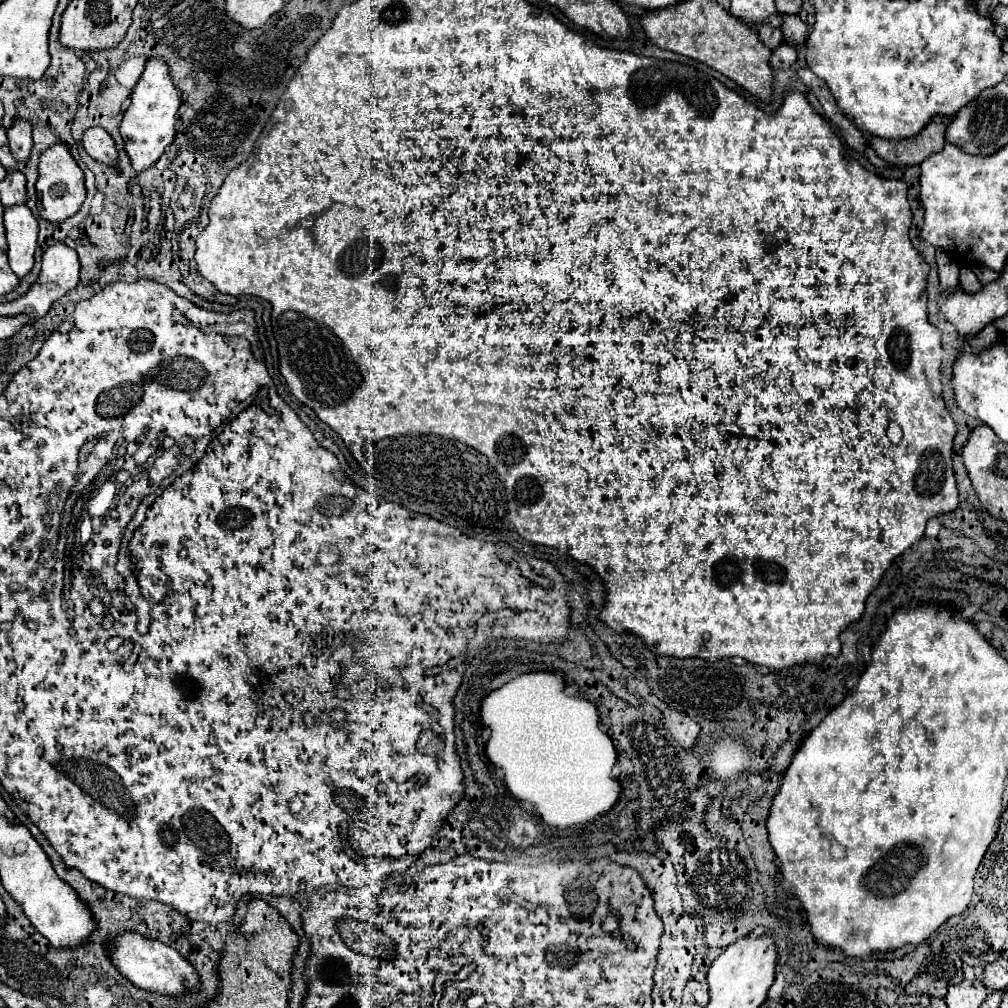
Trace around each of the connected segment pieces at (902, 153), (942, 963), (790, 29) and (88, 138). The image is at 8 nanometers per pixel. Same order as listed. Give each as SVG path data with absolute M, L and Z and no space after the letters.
M936 116L932 122L916 134L916 138L904 138L904 140L884 140L878 136L868 136L872 150L894 166L916 166L924 162L928 156L940 152L946 144L946 116Z
M940 952L924 958L920 972L906 986L906 994L926 994L944 998L948 984L960 984L964 980L962 960L956 952Z
M780 14L780 18L784 20L782 32L784 32L784 40L792 46L800 46L806 40L806 24L800 20L800 16L784 16Z
M92 126L92 128L84 130L82 146L88 152L88 156L92 156L96 162L102 162L102 164L114 164L116 162L114 140L100 126Z

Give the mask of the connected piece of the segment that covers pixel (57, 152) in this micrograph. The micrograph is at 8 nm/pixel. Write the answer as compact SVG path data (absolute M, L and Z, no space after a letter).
M54 144L46 148L40 154L38 160L38 182L36 182L36 192L38 192L38 210L40 216L48 222L62 222L76 214L86 198L86 188L84 188L84 174L74 162L72 154L68 152L66 146Z

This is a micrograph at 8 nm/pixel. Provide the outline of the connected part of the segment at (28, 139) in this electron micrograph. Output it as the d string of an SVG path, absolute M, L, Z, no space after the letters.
M18 120L8 130L8 146L10 146L12 156L18 162L28 160L30 148L32 148L32 124L30 124L30 120Z

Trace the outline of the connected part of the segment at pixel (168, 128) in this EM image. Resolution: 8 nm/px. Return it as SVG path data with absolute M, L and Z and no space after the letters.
M154 58L146 62L146 68L130 94L130 106L124 112L120 124L120 136L124 140L124 150L136 172L142 172L158 162L166 146L174 140L176 134L176 112L180 108L180 92L176 90L172 78L168 76L168 66L164 60Z

